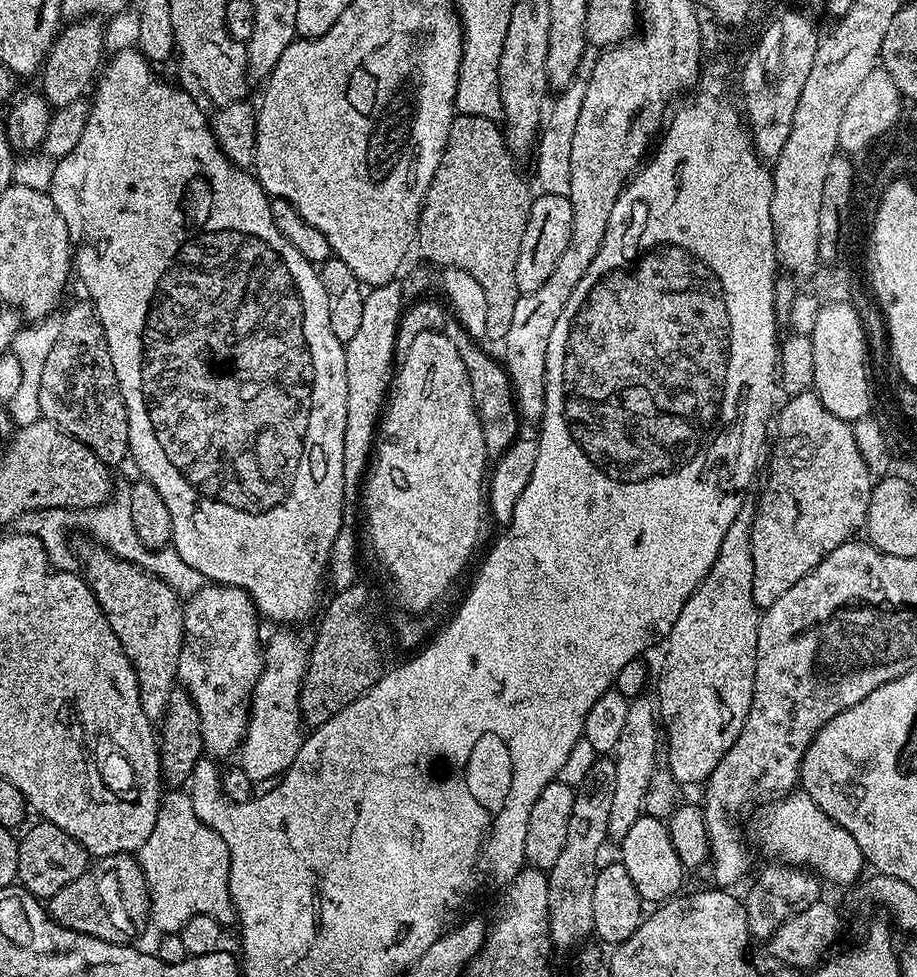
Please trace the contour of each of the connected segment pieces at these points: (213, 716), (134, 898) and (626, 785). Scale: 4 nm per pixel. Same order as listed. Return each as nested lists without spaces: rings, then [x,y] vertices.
[[[205,583],[202,590],[187,597],[184,604],[184,645],[178,658],[176,678],[179,687],[185,688],[198,706],[202,718],[200,733],[204,739],[204,752],[209,757],[221,758],[241,751],[241,744],[248,730],[252,692],[263,670],[261,617],[251,595],[242,588],[230,588],[226,584]]]
[[[127,852],[99,857],[70,886],[46,901],[48,915],[75,932],[90,934],[106,942],[121,943],[131,928],[140,928],[150,920],[150,891],[140,869],[139,859]]]
[[[641,694],[629,703],[622,738],[618,738],[618,746],[614,753],[616,777],[614,803],[610,806],[608,835],[616,842],[624,840],[630,831],[630,826],[634,826],[634,822],[638,822],[638,818],[645,815],[647,783],[650,782],[651,772],[655,768],[654,748],[658,735],[658,708],[653,697],[649,696]]]

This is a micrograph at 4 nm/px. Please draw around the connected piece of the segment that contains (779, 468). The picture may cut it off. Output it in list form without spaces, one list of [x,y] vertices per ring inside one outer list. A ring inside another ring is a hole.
[[[809,390],[787,397],[783,404],[774,420],[774,439],[770,444],[772,457],[769,460],[767,457],[766,460],[768,473],[764,476],[760,500],[755,501],[756,517],[752,527],[752,593],[757,608],[761,610],[774,606],[774,602],[778,602],[778,598],[782,598],[782,594],[794,586],[794,582],[810,574],[810,570],[819,566],[834,549],[853,539],[859,533],[856,531],[865,527],[874,483],[874,477],[863,461],[858,442],[855,441],[853,425],[830,414],[830,410],[826,410],[826,406],[822,406],[816,397],[815,391]]]

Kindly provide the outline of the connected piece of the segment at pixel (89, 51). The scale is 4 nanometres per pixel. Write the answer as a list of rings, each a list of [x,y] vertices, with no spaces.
[[[89,16],[65,25],[57,35],[40,71],[40,93],[53,109],[83,99],[93,85],[106,56],[104,29],[99,19]]]

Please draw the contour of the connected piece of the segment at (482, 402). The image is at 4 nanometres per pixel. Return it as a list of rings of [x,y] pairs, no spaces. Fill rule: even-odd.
[[[445,310],[442,313],[438,332],[446,338],[450,338],[450,342],[454,342],[454,346],[466,366],[466,374],[470,378],[470,394],[474,398],[474,410],[478,414],[478,422],[482,426],[482,442],[486,442],[486,454],[489,461],[498,461],[522,432],[520,431],[522,421],[519,412],[516,411],[516,395],[512,392],[508,369],[497,357],[495,360],[490,353],[480,349],[481,345],[469,336],[451,311]]]

